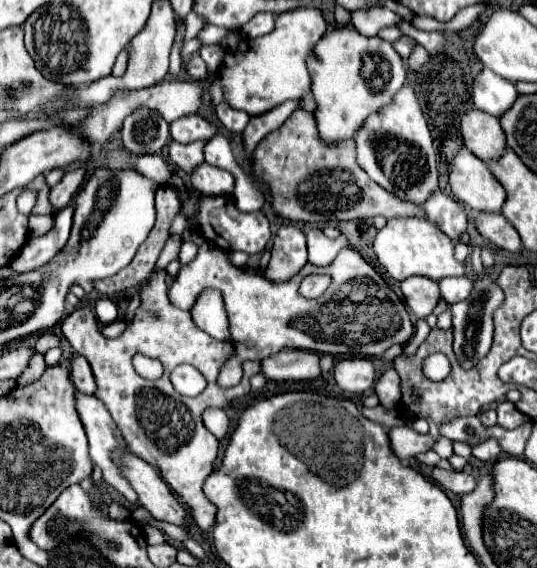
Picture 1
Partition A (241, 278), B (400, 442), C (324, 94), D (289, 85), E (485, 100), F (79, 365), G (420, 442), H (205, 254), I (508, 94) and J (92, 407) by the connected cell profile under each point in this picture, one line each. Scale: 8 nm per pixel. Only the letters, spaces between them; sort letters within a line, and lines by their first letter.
A H
B G
C
D
E I
F
J

